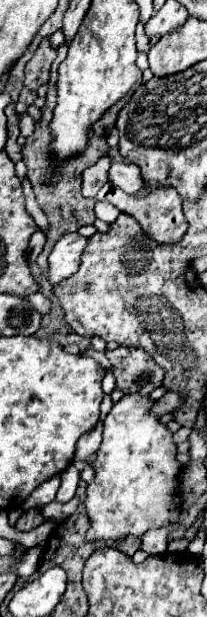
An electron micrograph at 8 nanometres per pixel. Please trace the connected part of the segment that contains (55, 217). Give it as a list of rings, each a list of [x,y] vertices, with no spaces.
[[[63,42],[57,50],[57,58],[51,65],[50,80],[48,82],[49,90],[48,96],[46,96],[45,106],[42,108],[42,122],[36,126],[34,134],[26,140],[26,146],[22,148],[22,154],[24,154],[24,162],[28,166],[28,178],[32,182],[32,188],[34,188],[34,194],[36,194],[36,200],[38,200],[38,206],[44,210],[44,214],[48,216],[50,220],[50,230],[48,230],[48,240],[46,240],[46,246],[44,250],[40,252],[38,256],[38,266],[42,272],[48,270],[48,254],[50,250],[54,248],[54,244],[66,234],[66,232],[76,232],[80,226],[86,226],[86,224],[94,224],[96,216],[94,216],[94,204],[96,200],[94,198],[84,198],[80,194],[80,186],[82,186],[82,172],[96,164],[102,156],[108,154],[108,144],[106,144],[106,138],[104,136],[98,136],[96,132],[94,134],[88,134],[88,146],[76,154],[76,158],[68,158],[68,162],[56,162],[52,160],[52,150],[50,150],[50,144],[52,144],[52,134],[48,134],[48,124],[52,120],[52,110],[54,110],[57,102],[57,92],[55,85],[58,80],[58,68],[61,62],[66,58],[68,47]]]

